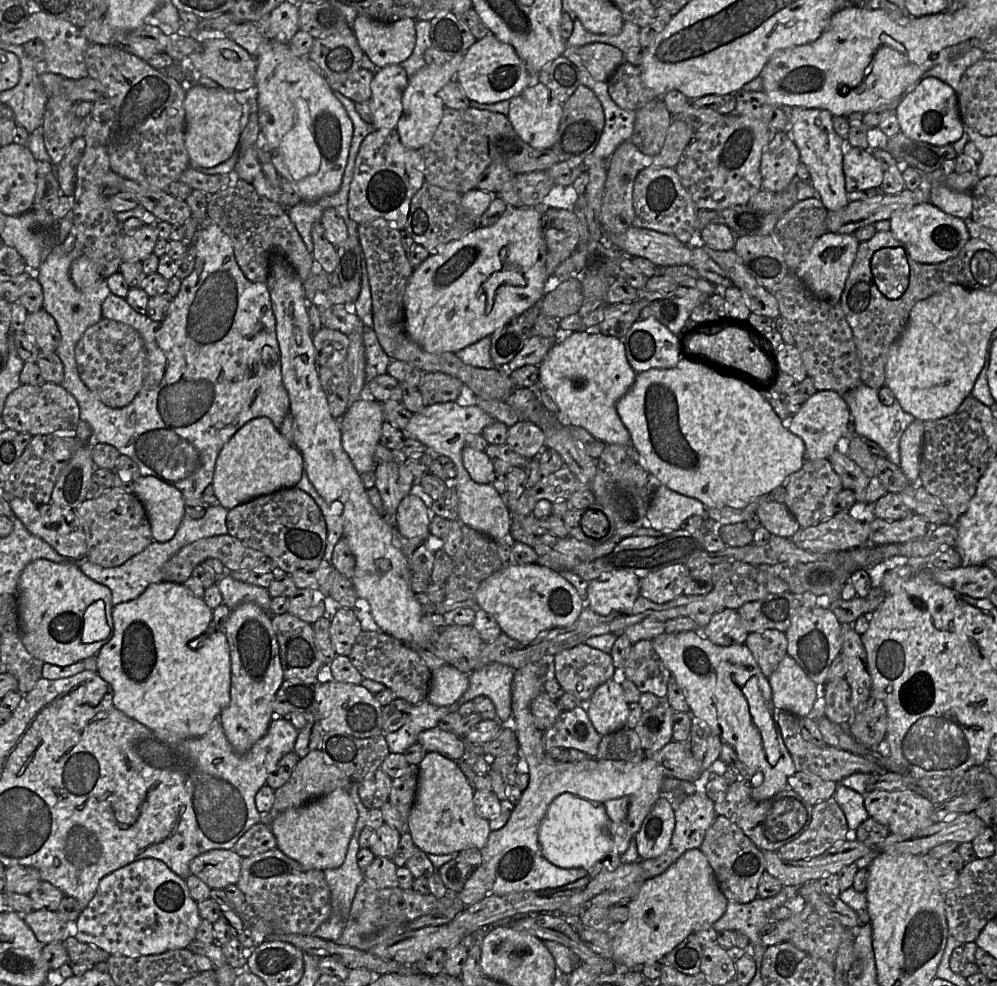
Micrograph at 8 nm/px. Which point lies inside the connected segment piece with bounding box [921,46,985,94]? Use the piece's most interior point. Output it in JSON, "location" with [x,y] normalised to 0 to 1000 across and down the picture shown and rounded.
{"location":[954,72]}

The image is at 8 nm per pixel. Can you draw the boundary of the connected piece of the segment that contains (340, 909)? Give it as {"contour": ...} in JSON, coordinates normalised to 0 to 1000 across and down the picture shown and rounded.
{"contour":[[[353,793],[353,796],[351,798],[351,807],[357,816],[359,823],[359,831],[356,837],[355,845],[352,849],[349,858],[346,872],[341,879],[324,883],[326,887],[326,892],[331,903],[332,926],[330,931],[326,935],[324,935],[314,947],[314,949],[316,950],[328,954],[333,954],[335,956],[338,956],[339,952],[343,947],[357,904],[360,898],[366,892],[364,883],[359,878],[358,865],[361,862],[360,848],[363,842],[367,839],[367,833],[369,831],[370,820],[365,817],[365,815],[363,814],[360,808],[359,797],[360,797],[360,793]]]}

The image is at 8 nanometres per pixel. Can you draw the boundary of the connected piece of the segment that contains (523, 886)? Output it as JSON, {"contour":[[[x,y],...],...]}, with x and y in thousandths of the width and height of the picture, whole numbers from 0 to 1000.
{"contour":[[[554,668],[552,670],[539,670],[517,680],[513,698],[513,719],[517,732],[518,748],[523,759],[523,768],[528,771],[531,785],[531,795],[524,803],[524,808],[510,832],[502,841],[492,843],[487,858],[482,862],[484,874],[482,878],[488,882],[492,906],[507,908],[517,905],[537,904],[541,905],[550,901],[559,901],[577,895],[590,887],[586,880],[563,880],[551,874],[545,867],[541,855],[543,835],[554,812],[564,804],[573,804],[580,808],[605,816],[614,834],[614,838],[620,839],[618,848],[618,862],[624,867],[631,859],[633,851],[641,843],[646,831],[651,826],[657,813],[663,807],[663,797],[668,789],[665,780],[653,769],[642,773],[603,771],[592,769],[580,773],[557,773],[547,760],[547,747],[536,732],[532,715],[534,711],[545,701],[546,692],[551,688],[557,688],[555,684]]]}

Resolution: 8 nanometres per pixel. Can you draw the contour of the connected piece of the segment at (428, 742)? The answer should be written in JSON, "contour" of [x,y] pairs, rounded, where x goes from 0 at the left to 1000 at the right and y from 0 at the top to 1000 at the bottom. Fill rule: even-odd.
{"contour":[[[439,736],[420,743],[418,754],[427,763],[439,763],[456,772],[466,770],[468,766],[484,766],[482,756],[469,755],[464,748]]]}

